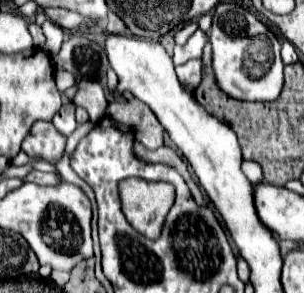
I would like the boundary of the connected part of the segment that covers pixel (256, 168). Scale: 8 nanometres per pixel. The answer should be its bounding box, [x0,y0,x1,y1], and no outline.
[241,160,264,185]

